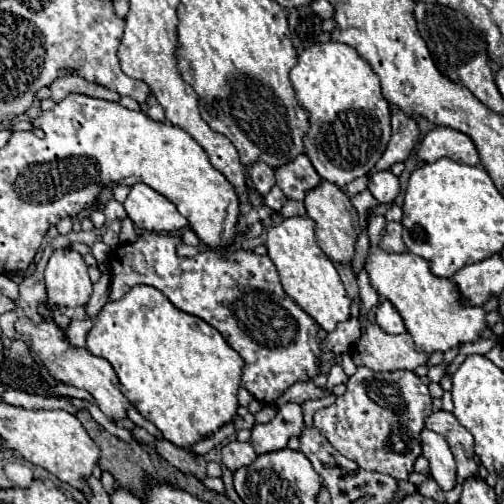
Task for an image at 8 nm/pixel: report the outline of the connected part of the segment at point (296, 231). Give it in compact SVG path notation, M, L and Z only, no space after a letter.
M289 217L283 219L279 225L271 227L267 231L267 251L277 267L277 273L281 277L281 285L285 293L299 305L303 307L305 313L309 313L323 331L331 333L335 331L337 323L347 321L351 301L345 293L345 287L339 279L339 273L335 265L323 255L315 241L315 221L309 217Z

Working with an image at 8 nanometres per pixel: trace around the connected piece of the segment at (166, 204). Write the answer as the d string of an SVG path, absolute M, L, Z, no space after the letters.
M145 183L133 185L123 205L131 221L141 229L173 233L187 227L187 219L177 211L177 207L165 195L157 193Z

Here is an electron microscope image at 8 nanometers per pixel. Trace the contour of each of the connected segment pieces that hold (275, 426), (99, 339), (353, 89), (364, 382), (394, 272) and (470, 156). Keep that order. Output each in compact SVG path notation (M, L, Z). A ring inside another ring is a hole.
M285 403L277 407L277 417L271 423L257 423L253 427L251 445L257 455L271 453L287 447L287 441L293 435L299 435L303 429L303 415L301 405Z
M135 285L123 299L109 301L87 333L87 351L105 357L113 365L123 395L177 447L189 449L195 441L219 431L237 413L237 389L241 383L243 359L229 347L217 329L203 319L173 307L173 303L155 287Z
M337 41L315 43L299 55L299 63L291 69L291 83L299 105L311 113L311 129L305 137L305 153L309 155L317 173L337 187L343 187L353 179L369 173L385 153L391 139L389 103L381 93L379 77L373 73L371 65L361 59L359 53L349 45Z
M357 367L355 375L347 381L347 391L335 399L333 405L323 407L315 413L315 427L327 441L347 459L355 461L361 469L387 473L397 481L407 479L413 473L413 463L421 455L421 431L425 419L431 415L431 395L427 385L413 371L389 371L377 373L367 367Z
M373 215L369 219L369 255L367 255L367 271L371 285L375 291L389 299L393 307L405 321L407 331L415 339L415 349L433 355L435 351L449 351L451 347L459 347L461 343L475 343L481 339L481 333L489 327L487 311L481 305L467 305L461 301L461 293L451 279L435 277L429 269L429 263L413 253L385 253L379 247L383 237L383 229L387 219L383 215Z
M435 127L425 135L419 147L419 159L437 161L441 157L449 157L457 163L479 165L479 153L473 139L451 127Z

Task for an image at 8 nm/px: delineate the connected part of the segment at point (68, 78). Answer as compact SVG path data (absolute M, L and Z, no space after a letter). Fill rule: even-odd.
M65 75L59 77L57 81L51 83L51 99L53 101L61 101L65 95L69 93L81 93L87 97L95 97L95 99L107 99L107 101L119 101L119 95L111 89L105 89L97 83L89 83L79 75Z

